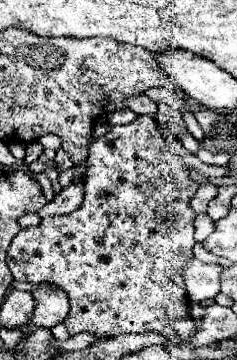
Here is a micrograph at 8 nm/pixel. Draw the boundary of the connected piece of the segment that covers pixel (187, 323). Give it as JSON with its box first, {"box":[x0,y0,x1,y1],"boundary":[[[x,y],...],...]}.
{"box":[175,318,197,338],"boundary":[[[185,318],[185,320],[179,320],[179,322],[175,324],[175,328],[177,328],[177,332],[181,334],[181,338],[191,338],[191,336],[195,336],[195,330],[197,330],[191,318]]]}

